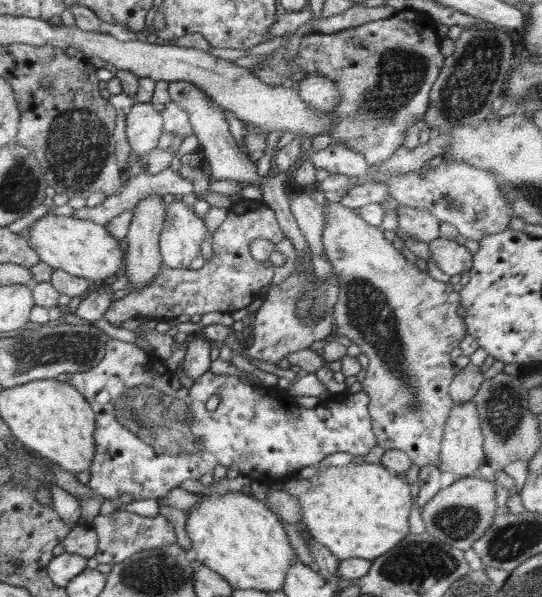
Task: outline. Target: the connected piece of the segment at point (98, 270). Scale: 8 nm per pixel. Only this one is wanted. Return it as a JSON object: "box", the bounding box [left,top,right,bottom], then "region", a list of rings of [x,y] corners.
{"box":[25,212,126,284],"region":[[[48,212],[30,227],[25,238],[40,260],[51,268],[64,270],[97,284],[109,283],[119,274],[123,274],[126,263],[124,244],[115,240],[99,223],[75,218],[73,215],[60,216]]]}

